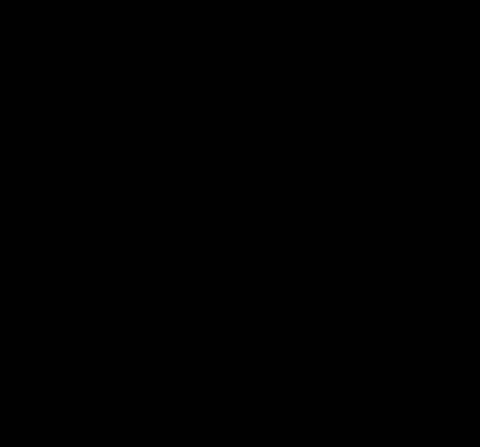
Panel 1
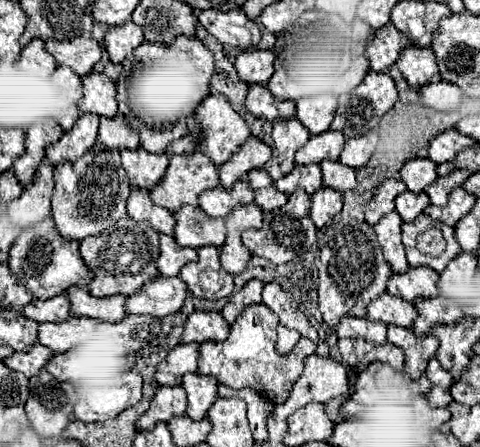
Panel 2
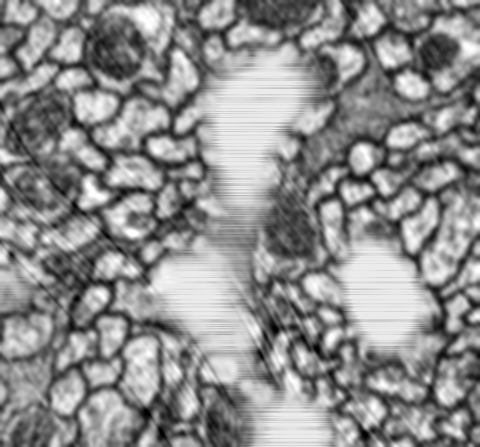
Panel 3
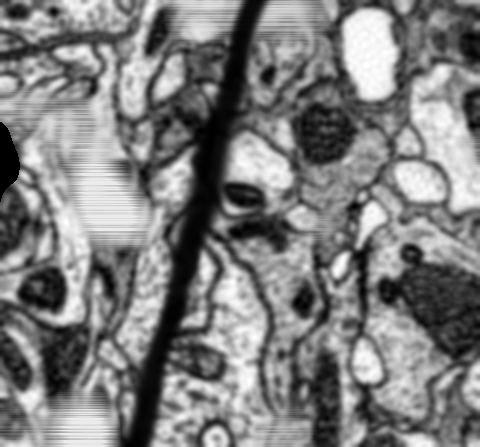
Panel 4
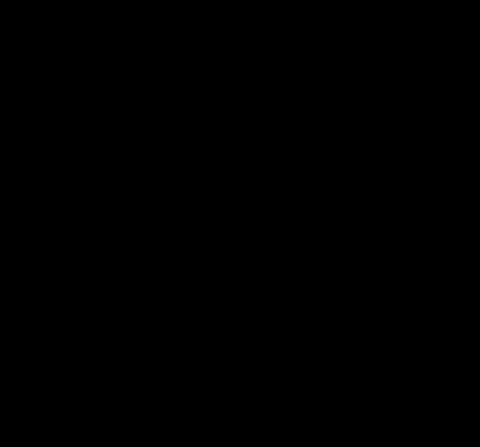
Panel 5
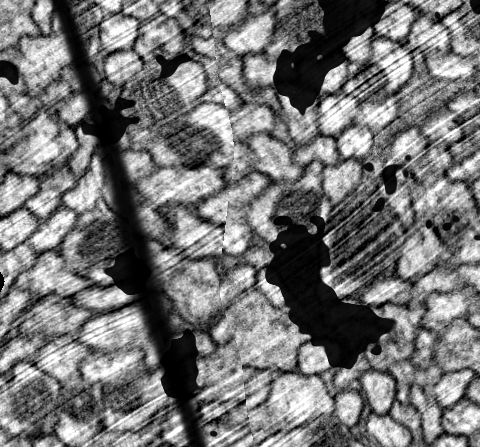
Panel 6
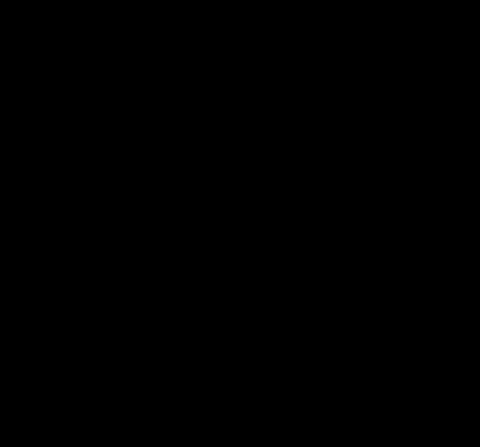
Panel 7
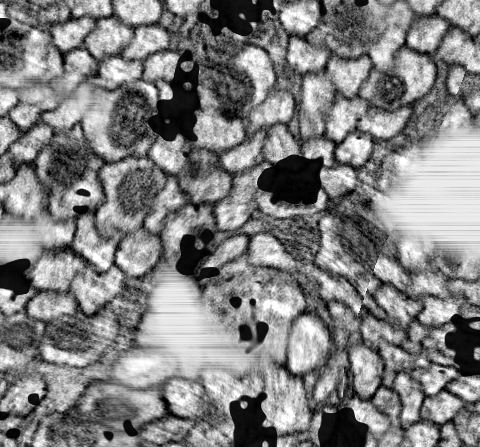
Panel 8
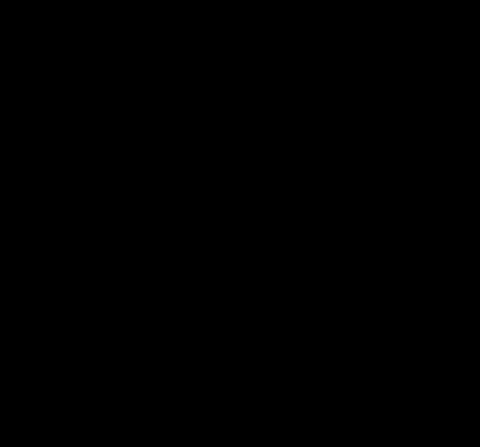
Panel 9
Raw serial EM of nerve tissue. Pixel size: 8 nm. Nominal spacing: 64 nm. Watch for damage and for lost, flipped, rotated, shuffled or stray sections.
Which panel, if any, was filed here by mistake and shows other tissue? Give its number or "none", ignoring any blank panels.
4

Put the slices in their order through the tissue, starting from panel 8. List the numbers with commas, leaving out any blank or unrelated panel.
8, 6, 2, 3

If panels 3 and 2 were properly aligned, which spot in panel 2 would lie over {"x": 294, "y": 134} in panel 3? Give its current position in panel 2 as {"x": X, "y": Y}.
{"x": 347, "y": 167}

